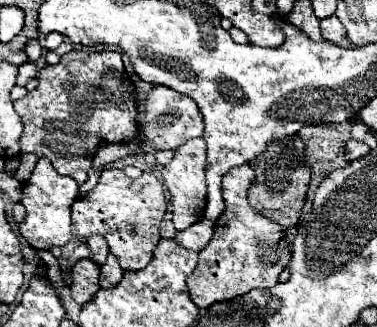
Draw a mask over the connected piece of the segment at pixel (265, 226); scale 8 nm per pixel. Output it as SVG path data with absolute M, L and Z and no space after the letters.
M248 164L232 168L222 180L222 196L226 202L224 214L216 220L212 240L198 252L198 264L186 278L190 298L198 308L208 308L216 302L244 296L254 288L272 288L278 284L280 272L288 266L292 252L286 240L286 230L270 218L256 212L248 202L248 188L255 178Z

